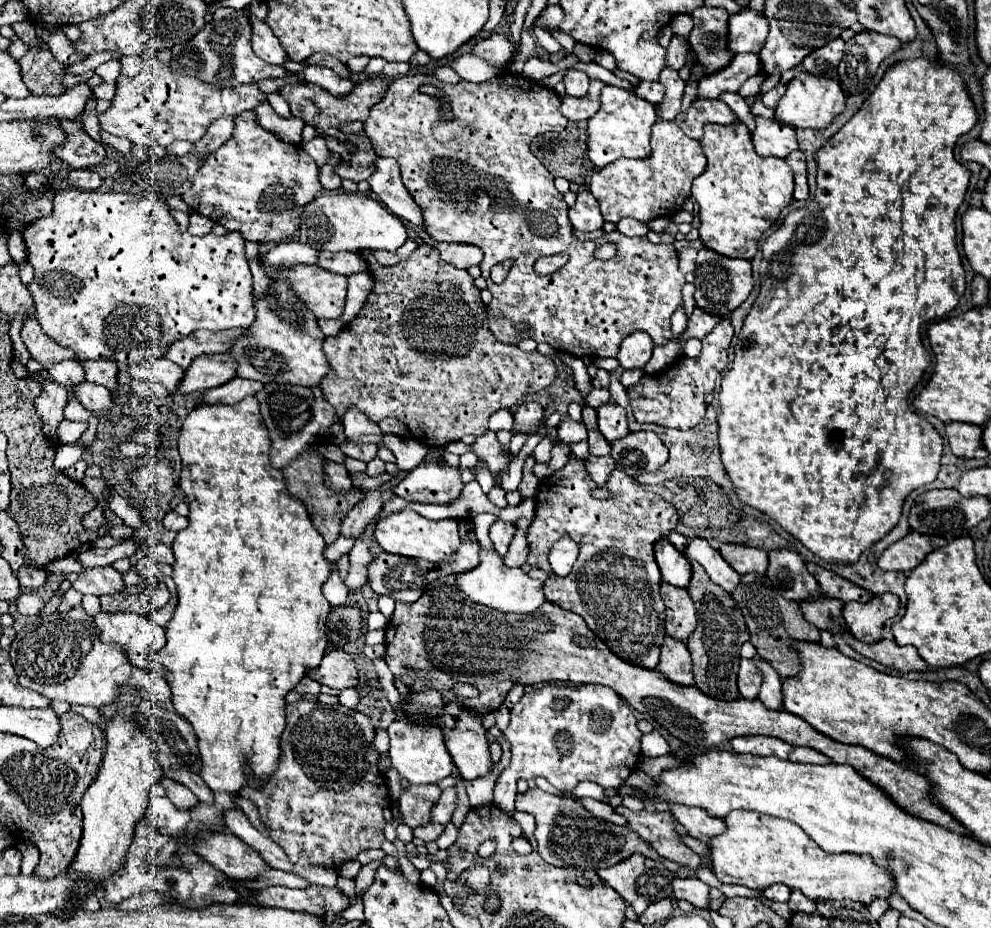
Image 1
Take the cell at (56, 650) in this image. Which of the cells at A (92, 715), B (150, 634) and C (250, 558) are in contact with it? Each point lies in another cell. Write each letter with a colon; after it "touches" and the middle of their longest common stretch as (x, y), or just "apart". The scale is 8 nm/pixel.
A: touches (85, 705)
B: touches (124, 653)
C: touches (170, 689)

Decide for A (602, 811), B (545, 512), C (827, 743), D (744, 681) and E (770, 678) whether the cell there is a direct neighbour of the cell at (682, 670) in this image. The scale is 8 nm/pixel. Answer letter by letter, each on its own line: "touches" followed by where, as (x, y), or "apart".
A: apart
B: touches (659, 650)
C: touches (671, 679)
D: apart
E: apart

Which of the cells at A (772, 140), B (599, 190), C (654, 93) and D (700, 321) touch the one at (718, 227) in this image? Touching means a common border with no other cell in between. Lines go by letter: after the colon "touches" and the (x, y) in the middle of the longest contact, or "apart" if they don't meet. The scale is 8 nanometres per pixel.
A: touches (759, 153)
B: touches (703, 170)
C: apart
D: apart

